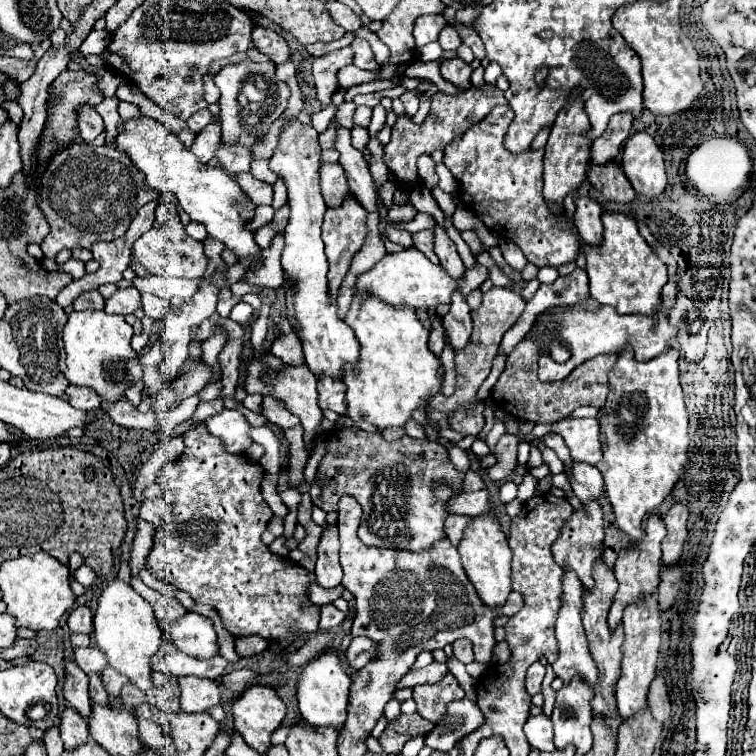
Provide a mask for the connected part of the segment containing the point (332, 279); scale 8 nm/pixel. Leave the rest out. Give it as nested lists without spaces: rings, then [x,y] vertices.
[[[346,195],[346,201],[342,201],[340,207],[328,207],[328,211],[324,215],[324,225],[322,225],[322,241],[326,245],[326,257],[330,263],[328,287],[330,287],[332,301],[336,301],[340,283],[342,283],[346,271],[350,269],[352,257],[364,245],[364,237],[366,237],[366,211],[362,209],[362,205],[358,205],[358,201],[354,201],[354,197]]]

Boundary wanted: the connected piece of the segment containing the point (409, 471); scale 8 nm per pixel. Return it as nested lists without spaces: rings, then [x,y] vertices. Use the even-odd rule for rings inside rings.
[[[350,427],[334,429],[328,435],[326,447],[328,453],[322,457],[316,471],[316,477],[326,477],[326,485],[314,505],[330,513],[336,511],[336,503],[344,493],[356,497],[364,511],[360,523],[362,543],[372,547],[424,551],[446,537],[446,503],[440,505],[434,499],[432,485],[434,481],[444,479],[458,495],[462,493],[464,473],[454,469],[448,459],[448,451],[440,443],[432,443],[428,439],[420,441],[408,435],[388,443],[380,431]]]

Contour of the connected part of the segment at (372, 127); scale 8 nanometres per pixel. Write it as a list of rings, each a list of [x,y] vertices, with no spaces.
[[[376,105],[376,107],[374,107],[372,121],[370,121],[370,125],[368,125],[370,135],[372,135],[372,137],[376,137],[376,135],[380,133],[380,129],[384,127],[384,123],[386,123],[386,111],[384,111],[384,107],[382,107],[382,105]]]

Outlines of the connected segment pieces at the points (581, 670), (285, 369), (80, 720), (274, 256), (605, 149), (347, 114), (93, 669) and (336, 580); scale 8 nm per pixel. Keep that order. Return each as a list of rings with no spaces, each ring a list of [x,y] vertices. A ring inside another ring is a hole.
[[[564,569],[564,575],[562,575],[562,605],[560,605],[560,611],[558,611],[558,617],[556,617],[556,639],[558,639],[558,659],[552,663],[552,669],[554,673],[564,681],[564,683],[570,683],[570,679],[574,675],[580,675],[588,681],[590,687],[596,685],[598,681],[598,673],[596,673],[596,663],[590,655],[590,649],[588,649],[588,639],[586,639],[586,633],[584,633],[584,627],[582,627],[582,583],[578,581],[578,577],[574,577],[574,573],[570,573],[570,569]]]
[[[262,353],[248,363],[244,389],[248,395],[260,393],[260,395],[270,395],[270,397],[282,401],[284,407],[290,409],[290,413],[300,419],[300,423],[304,427],[304,441],[312,441],[316,437],[316,433],[320,431],[320,421],[322,421],[322,409],[318,407],[316,383],[318,381],[316,381],[314,373],[310,373],[310,369],[306,365],[298,365],[298,367],[282,365],[282,361],[278,361],[278,357],[274,357],[272,353]]]
[[[64,707],[60,715],[60,733],[66,749],[72,749],[76,745],[82,745],[88,741],[88,721],[72,707]]]
[[[276,235],[272,247],[262,249],[262,265],[254,269],[254,273],[244,273],[244,281],[248,285],[278,289],[284,283],[284,271],[280,265],[280,255],[284,249],[284,235]]]
[[[616,113],[614,117],[610,117],[606,131],[592,143],[590,161],[594,165],[604,165],[616,157],[622,143],[630,135],[632,121],[634,117],[630,117],[630,113]]]
[[[348,101],[348,103],[342,103],[342,105],[338,107],[338,111],[336,111],[336,121],[338,121],[338,125],[342,125],[342,127],[350,129],[350,127],[354,125],[354,121],[352,121],[354,109],[356,109],[356,105],[354,105],[352,101]]]
[[[76,647],[74,659],[78,667],[84,669],[84,673],[100,673],[108,665],[106,655],[98,647]]]
[[[326,523],[322,531],[322,539],[318,543],[318,561],[316,561],[316,583],[330,589],[338,587],[342,581],[342,567],[338,561],[340,541],[338,527],[334,523]]]

